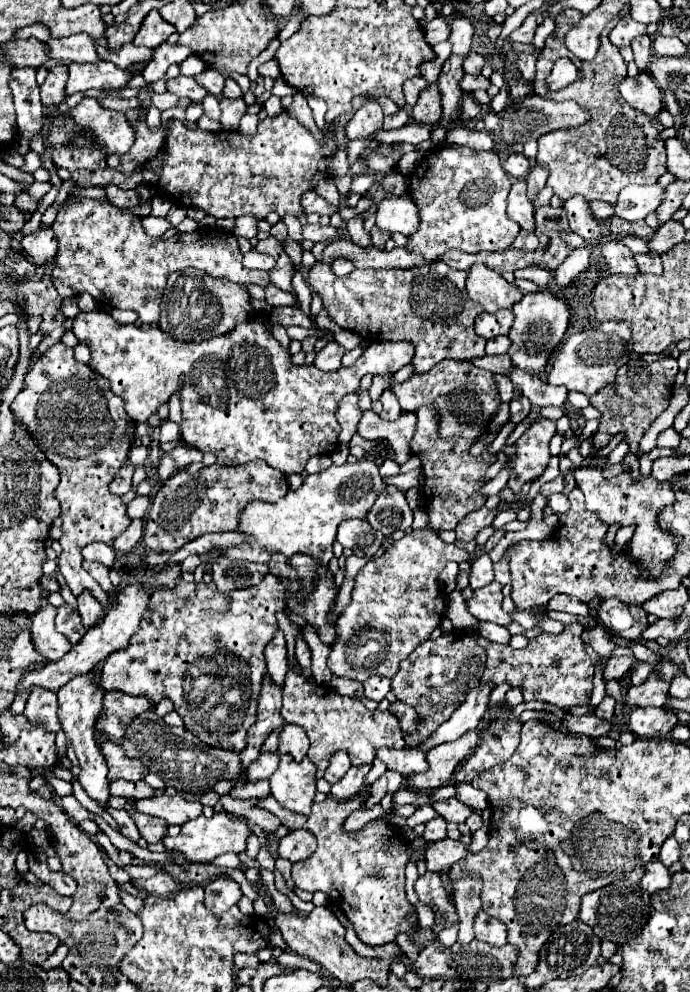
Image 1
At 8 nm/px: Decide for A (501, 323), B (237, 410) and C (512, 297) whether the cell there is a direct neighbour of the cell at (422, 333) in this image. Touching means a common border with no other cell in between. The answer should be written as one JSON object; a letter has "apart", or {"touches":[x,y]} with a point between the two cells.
{"A":{"touches":[475,330]},"B":{"touches":[399,341]},"C":{"touches":[469,296]}}

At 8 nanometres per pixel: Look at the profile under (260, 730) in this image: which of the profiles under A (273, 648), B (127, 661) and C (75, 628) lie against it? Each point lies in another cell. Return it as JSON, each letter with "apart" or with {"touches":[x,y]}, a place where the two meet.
{"A":{"touches":[273,680]},"B":{"touches":[256,714]},"C":"apart"}

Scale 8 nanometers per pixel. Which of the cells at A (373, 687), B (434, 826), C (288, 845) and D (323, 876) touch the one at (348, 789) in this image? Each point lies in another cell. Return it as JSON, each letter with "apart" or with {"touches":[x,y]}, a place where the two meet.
{"A":"apart","B":"apart","C":"apart","D":{"touches":[346,799]}}

